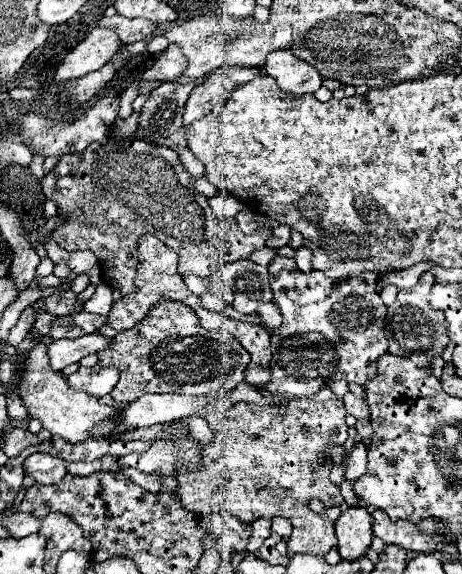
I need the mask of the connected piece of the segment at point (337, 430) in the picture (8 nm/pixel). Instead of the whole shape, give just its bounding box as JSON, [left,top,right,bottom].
[169,389,347,555]

